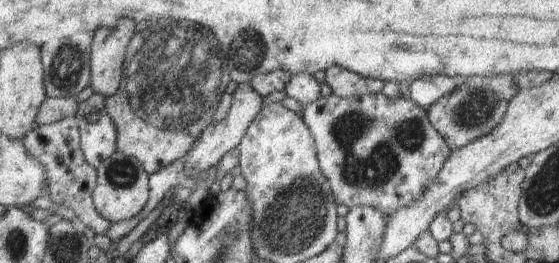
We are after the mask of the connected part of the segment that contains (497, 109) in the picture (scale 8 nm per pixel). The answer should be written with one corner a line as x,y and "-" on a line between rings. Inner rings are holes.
490,75
490,77
468,77
451,94
445,95
427,108
432,127
444,138
450,151
463,148
487,136
495,130
507,112
510,100
518,93
512,75

